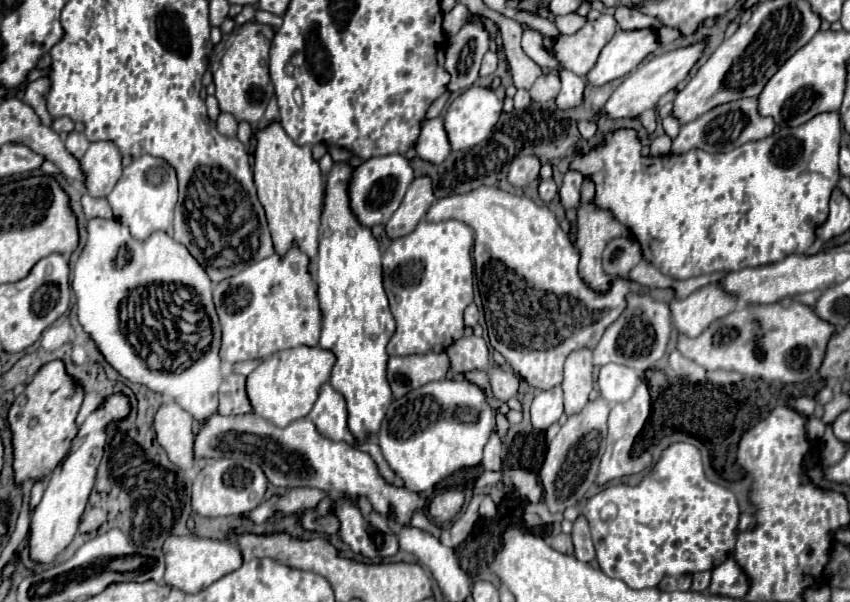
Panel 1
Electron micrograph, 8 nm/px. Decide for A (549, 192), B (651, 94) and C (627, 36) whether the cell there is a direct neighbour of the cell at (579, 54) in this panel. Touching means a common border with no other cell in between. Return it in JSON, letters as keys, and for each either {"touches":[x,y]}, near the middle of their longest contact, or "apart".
{"A":"apart","B":"apart","C":{"touches":[600,52]}}

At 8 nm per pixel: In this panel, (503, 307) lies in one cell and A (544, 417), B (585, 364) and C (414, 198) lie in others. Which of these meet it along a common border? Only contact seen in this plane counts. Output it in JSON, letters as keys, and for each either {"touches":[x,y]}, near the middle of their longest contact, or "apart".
{"A":{"touches":[548,388]},"B":{"touches":[568,355]},"C":{"touches":[428,208]}}

